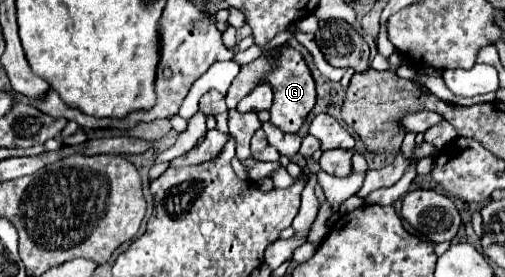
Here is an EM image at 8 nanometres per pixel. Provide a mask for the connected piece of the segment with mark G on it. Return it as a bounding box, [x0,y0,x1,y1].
[227,45,315,133]

